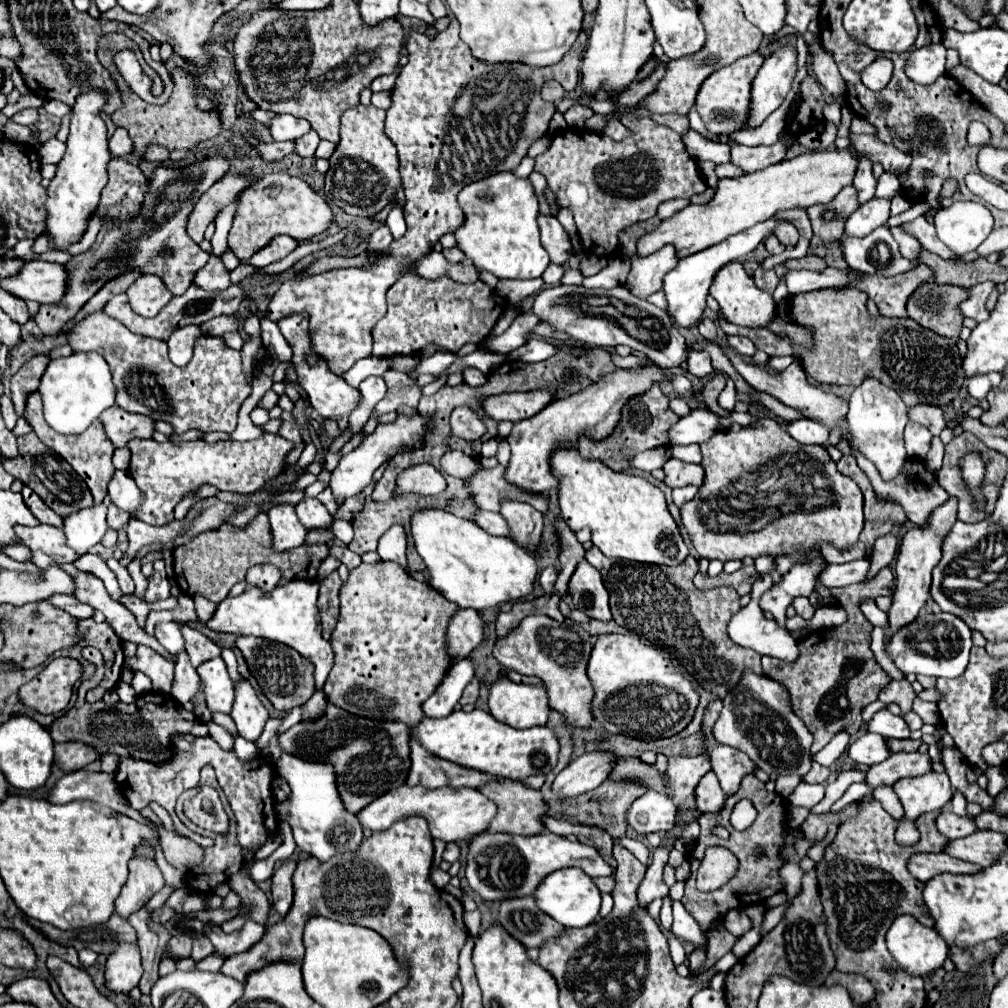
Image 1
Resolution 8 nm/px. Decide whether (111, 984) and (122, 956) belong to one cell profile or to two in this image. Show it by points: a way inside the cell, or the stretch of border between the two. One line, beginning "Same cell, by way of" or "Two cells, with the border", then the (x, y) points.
Same cell, by way of (116, 971)

